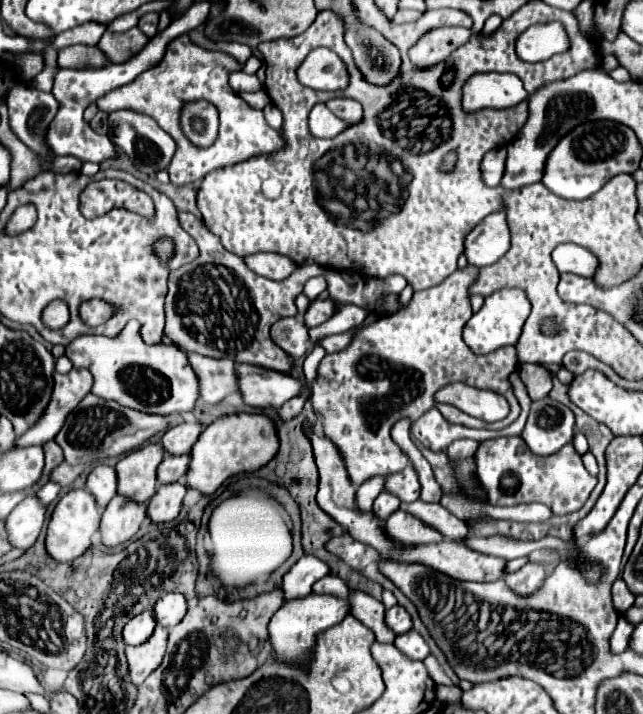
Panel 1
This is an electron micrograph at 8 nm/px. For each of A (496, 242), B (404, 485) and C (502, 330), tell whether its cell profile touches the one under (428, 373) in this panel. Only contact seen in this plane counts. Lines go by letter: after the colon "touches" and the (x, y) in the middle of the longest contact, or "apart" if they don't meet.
A: touches (474, 265)
B: touches (397, 472)
C: touches (474, 351)

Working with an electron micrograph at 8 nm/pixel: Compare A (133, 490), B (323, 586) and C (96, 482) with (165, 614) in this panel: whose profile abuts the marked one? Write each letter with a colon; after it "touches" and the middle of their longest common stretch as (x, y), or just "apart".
A: apart
B: apart
C: apart

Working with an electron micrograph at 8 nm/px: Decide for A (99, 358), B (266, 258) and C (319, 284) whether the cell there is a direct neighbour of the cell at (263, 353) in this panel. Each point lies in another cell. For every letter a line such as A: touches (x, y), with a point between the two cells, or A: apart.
A: touches (177, 345)
B: touches (262, 275)
C: touches (308, 279)

